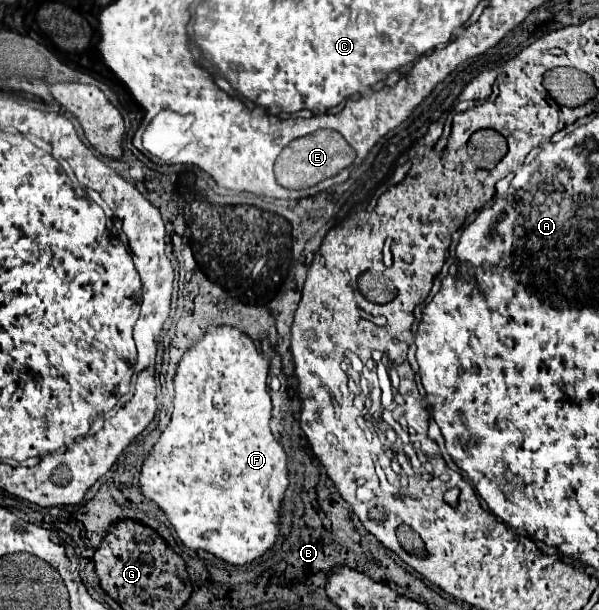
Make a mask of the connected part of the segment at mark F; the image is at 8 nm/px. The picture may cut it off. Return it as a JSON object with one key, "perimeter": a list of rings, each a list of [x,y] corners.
{"perimeter":[[[233,326],[209,328],[177,364],[171,424],[145,458],[139,476],[141,494],[165,512],[183,546],[205,550],[233,566],[245,566],[275,546],[283,498],[289,486],[287,454],[269,428],[273,406],[267,390],[267,374],[269,360],[245,332]]]}

